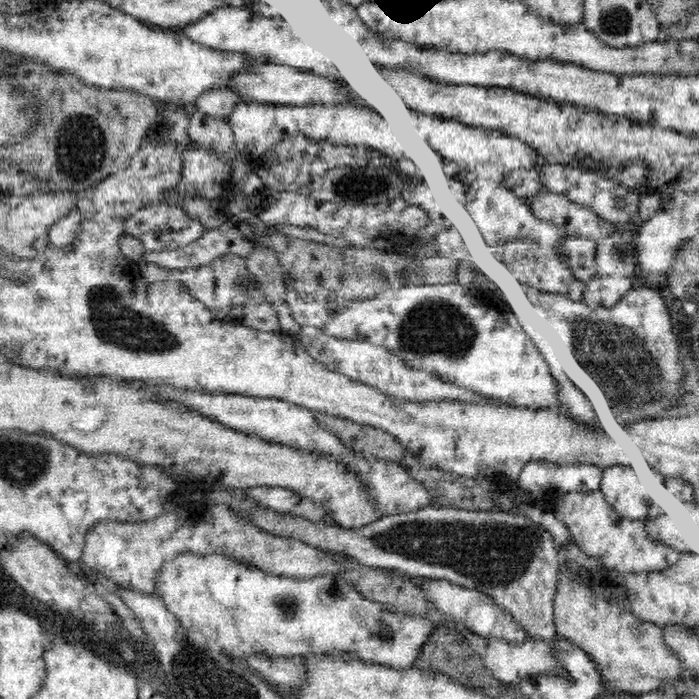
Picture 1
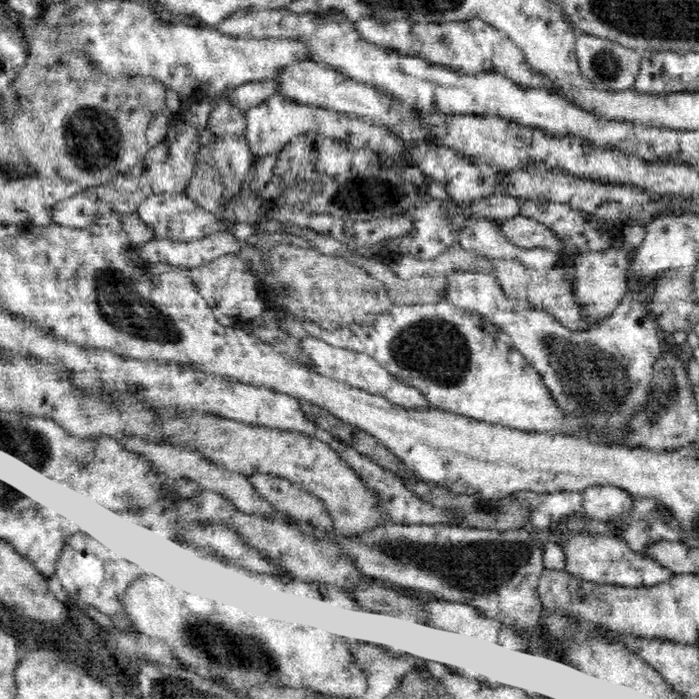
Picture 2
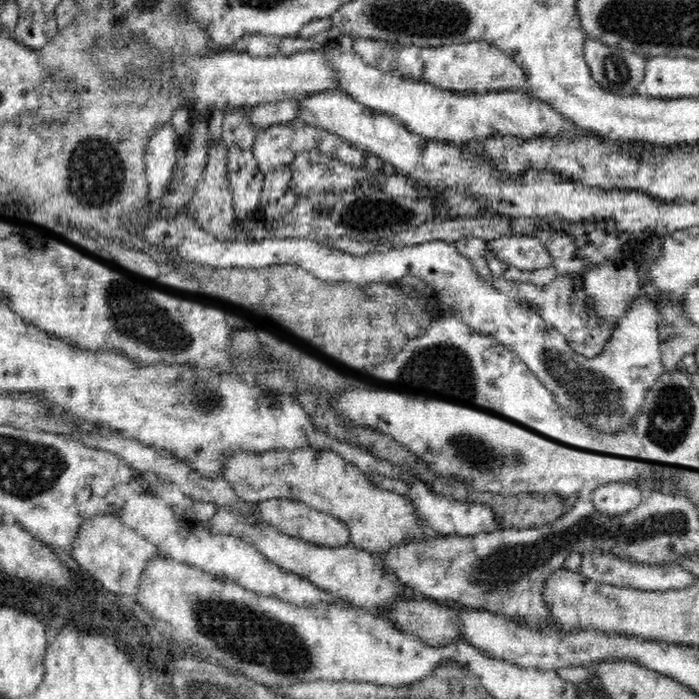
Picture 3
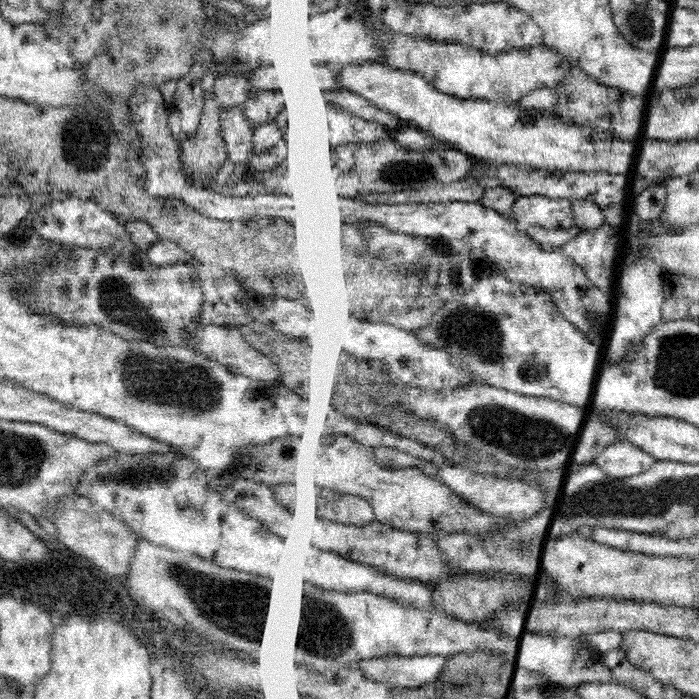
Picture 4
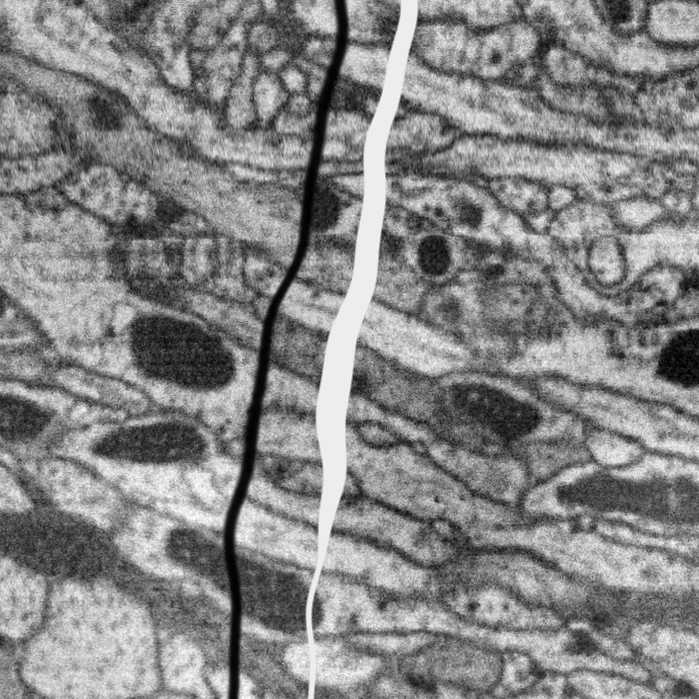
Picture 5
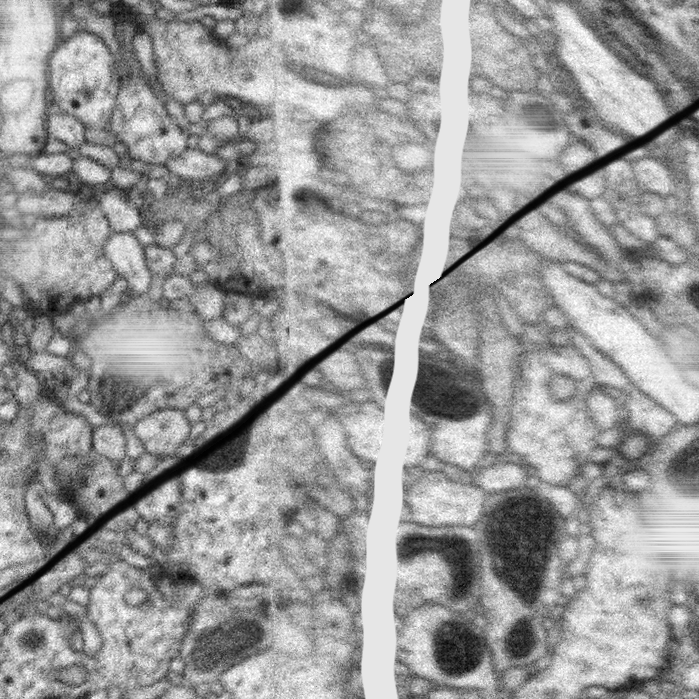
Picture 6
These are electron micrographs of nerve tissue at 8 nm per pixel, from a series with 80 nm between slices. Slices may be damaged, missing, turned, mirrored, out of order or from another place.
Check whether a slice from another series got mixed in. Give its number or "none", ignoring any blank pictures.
6

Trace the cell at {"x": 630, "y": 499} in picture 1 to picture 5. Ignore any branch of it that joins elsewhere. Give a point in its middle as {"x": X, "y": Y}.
{"x": 610, "y": 449}

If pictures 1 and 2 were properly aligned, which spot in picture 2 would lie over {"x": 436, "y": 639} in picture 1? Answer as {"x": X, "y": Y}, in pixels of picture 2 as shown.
{"x": 405, "y": 676}

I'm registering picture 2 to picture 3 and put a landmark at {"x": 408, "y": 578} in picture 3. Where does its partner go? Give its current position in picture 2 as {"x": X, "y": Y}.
{"x": 395, "y": 569}

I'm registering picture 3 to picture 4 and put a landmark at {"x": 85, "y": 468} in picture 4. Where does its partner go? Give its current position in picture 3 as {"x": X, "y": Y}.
{"x": 97, "y": 480}

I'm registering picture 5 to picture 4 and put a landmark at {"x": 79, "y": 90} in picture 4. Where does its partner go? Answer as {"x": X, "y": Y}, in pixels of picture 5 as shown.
{"x": 99, "y": 55}

